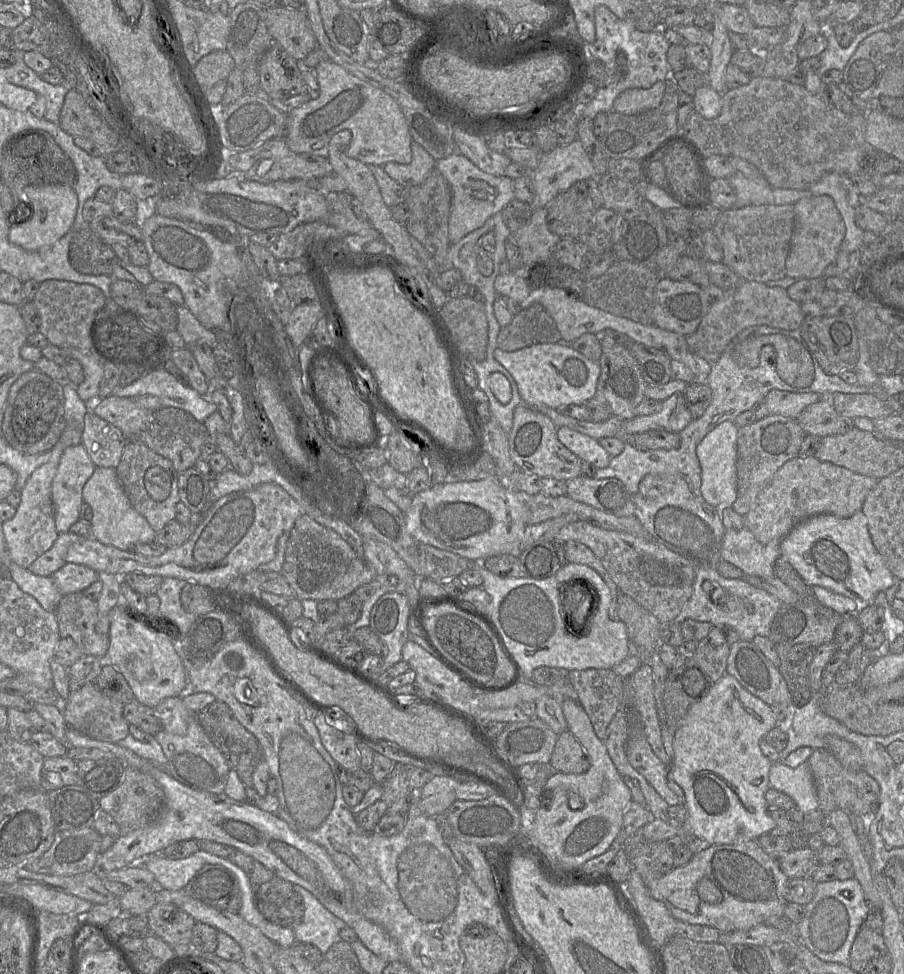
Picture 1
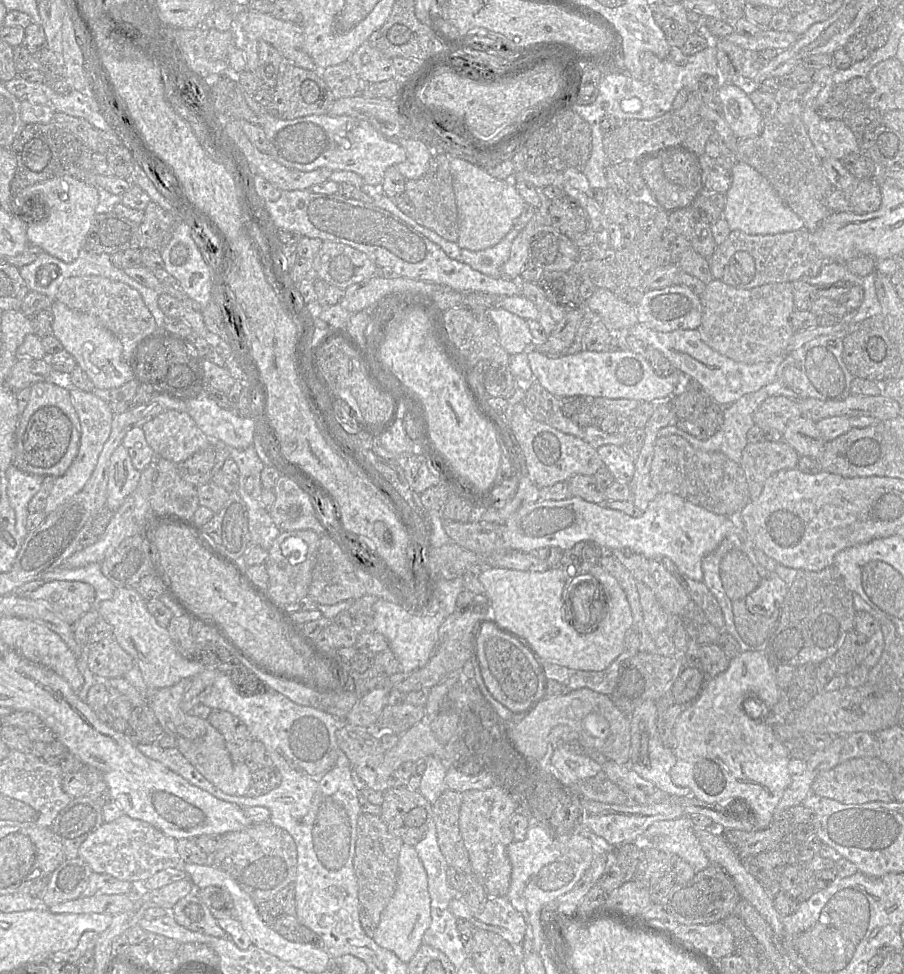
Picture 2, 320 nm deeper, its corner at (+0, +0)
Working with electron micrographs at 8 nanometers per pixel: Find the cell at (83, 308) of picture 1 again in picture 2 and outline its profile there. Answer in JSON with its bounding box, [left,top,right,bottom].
[56,276,160,365]

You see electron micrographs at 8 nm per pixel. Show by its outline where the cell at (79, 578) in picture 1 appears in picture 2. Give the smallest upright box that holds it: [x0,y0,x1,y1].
[27,581,96,625]

